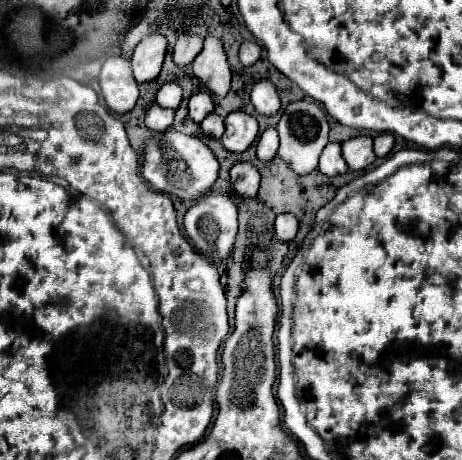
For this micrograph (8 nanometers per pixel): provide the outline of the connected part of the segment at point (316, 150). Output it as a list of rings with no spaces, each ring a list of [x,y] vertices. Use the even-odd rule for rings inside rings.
[[[296,101],[292,105],[286,107],[286,111],[282,113],[282,119],[276,127],[278,135],[280,135],[280,149],[278,149],[278,157],[298,175],[310,175],[312,171],[318,169],[318,157],[322,153],[322,149],[328,145],[328,121],[324,117],[324,111],[310,101]]]

